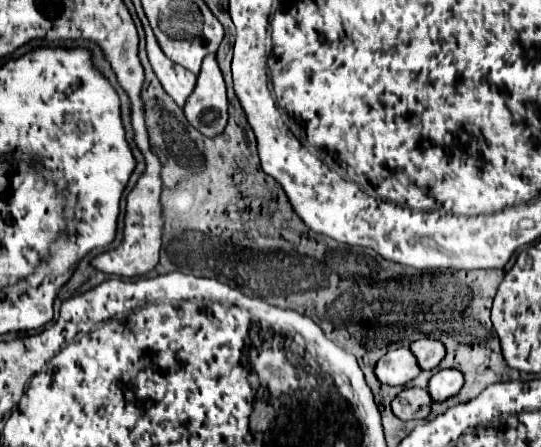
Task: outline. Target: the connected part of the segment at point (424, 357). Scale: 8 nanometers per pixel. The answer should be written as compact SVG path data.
M430 338L416 340L410 346L410 350L414 352L422 370L434 370L446 356L446 346L440 340L430 340Z

